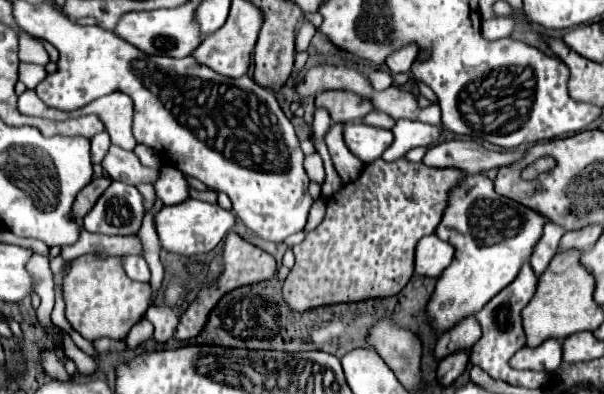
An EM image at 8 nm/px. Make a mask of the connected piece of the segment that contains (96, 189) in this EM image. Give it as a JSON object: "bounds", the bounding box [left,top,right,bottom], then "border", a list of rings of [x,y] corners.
{"bounds":[69,178,111,222],"border":[[[97,178],[97,180],[91,180],[91,182],[77,194],[77,198],[75,198],[75,202],[73,202],[73,210],[71,210],[69,216],[71,216],[73,220],[81,222],[83,216],[95,206],[97,198],[103,194],[103,190],[105,190],[109,184],[111,184],[109,178]]]}

